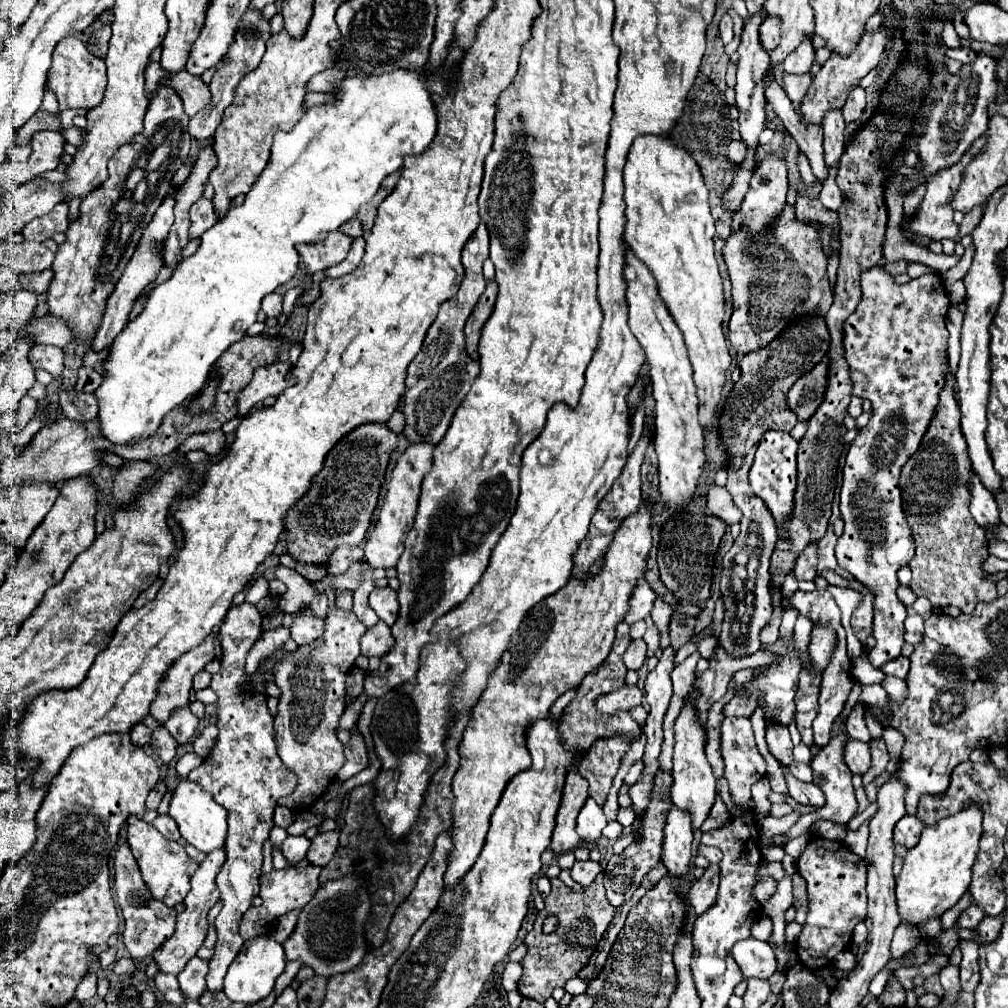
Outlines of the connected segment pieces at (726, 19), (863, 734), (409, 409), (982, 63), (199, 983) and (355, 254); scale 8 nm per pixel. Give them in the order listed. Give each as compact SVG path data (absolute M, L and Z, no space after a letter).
M723 15L721 23L719 23L719 31L721 31L721 39L725 45L733 41L733 23L731 23L729 15Z
M858 702L854 707L846 722L847 732L853 739L868 743L871 736L865 723L863 704Z
M481 221L477 231L471 235L471 239L463 247L465 279L459 287L459 293L441 305L437 319L427 331L423 349L411 361L409 371L407 371L407 391L403 393L399 409L407 417L405 435L409 437L411 443L417 443L417 441L439 443L449 429L453 413L463 403L463 397L469 393L473 381L479 375L479 363L469 361L469 355L465 353L463 325L469 319L475 303L485 291L485 279L483 279L481 267L487 257L489 257L489 233L487 233L485 223Z
M979 51L977 61L971 65L963 65L959 75L953 75L947 81L947 91L937 101L937 105L931 109L931 115L927 119L927 129L917 141L917 153L919 153L919 165L923 165L925 179L939 171L941 167L953 165L959 161L959 157L969 149L969 145L987 129L989 115L987 105L995 101L997 97L997 81L995 81L995 61L1003 59L1005 55L999 53L987 53Z
M195 955L195 957L189 959L187 967L177 975L179 987L187 997L197 999L203 993L207 969L209 969L209 959L201 959L201 957Z
M355 237L355 239L353 239L353 245L351 245L351 249L349 249L349 255L347 255L339 265L329 267L329 269L325 271L327 277L333 277L333 279L335 279L335 277L343 277L343 275L355 271L355 267L361 263L363 253L365 253L365 239L363 239L363 237Z

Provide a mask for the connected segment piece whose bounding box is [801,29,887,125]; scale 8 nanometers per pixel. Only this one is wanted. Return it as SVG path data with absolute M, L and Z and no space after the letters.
M877 29L875 33L865 33L863 39L859 41L855 53L851 53L849 57L841 57L841 55L831 55L829 61L821 67L821 71L813 77L813 83L807 91L807 95L801 101L801 117L803 123L807 125L823 125L823 117L827 111L835 111L841 109L849 97L849 93L859 85L859 79L865 77L871 69L877 67L881 53L887 45L887 37L883 33L883 29Z

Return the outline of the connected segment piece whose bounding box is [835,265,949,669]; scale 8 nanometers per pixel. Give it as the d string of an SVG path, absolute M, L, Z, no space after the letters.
M877 265L861 275L863 299L857 311L843 325L843 343L845 359L851 367L853 395L865 397L873 403L871 419L863 427L855 441L851 443L843 467L843 485L841 485L841 517L845 521L845 531L837 541L835 555L839 567L847 569L857 581L869 587L875 593L875 621L873 635L877 645L869 651L869 661L873 667L881 669L887 661L893 661L901 655L903 647L903 621L907 619L907 607L897 599L897 569L907 565L915 553L913 537L909 523L901 507L901 489L899 489L899 471L905 461L917 451L921 437L927 431L927 425L933 417L933 409L939 403L939 393L945 385L947 369L947 311L949 297L943 287L941 277L935 271L911 279L909 283L897 284L883 266Z

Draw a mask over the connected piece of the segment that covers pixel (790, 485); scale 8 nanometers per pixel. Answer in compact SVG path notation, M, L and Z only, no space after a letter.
M769 429L769 433L763 435L755 453L753 467L749 471L749 483L753 493L761 497L771 511L777 527L783 529L783 523L793 517L797 489L797 441L791 437L791 433Z

